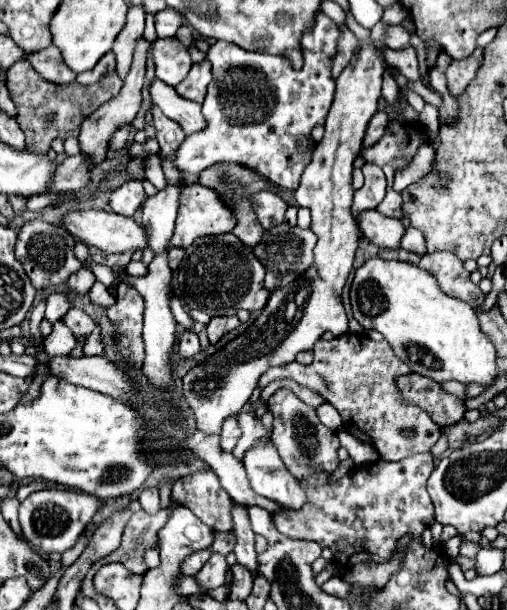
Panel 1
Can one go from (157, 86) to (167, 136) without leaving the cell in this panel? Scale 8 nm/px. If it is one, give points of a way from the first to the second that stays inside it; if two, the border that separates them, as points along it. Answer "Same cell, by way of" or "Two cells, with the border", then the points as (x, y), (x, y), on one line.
Two cells, with the border (153, 103), (170, 120), (180, 124), (184, 129), (185, 135)

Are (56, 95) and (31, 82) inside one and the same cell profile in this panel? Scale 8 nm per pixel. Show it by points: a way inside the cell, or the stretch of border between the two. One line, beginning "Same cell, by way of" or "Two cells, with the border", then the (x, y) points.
Same cell, by way of (43, 90)

